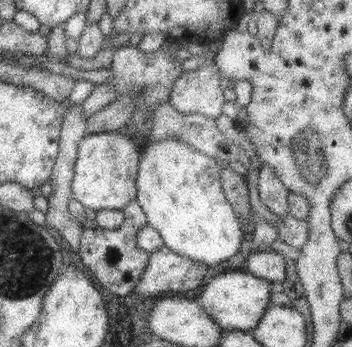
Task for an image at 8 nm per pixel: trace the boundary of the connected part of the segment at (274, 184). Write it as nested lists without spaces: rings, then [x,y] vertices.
[[[269,166],[260,168],[259,196],[263,204],[268,206],[268,210],[278,216],[288,215],[290,210],[288,193],[289,190]]]

